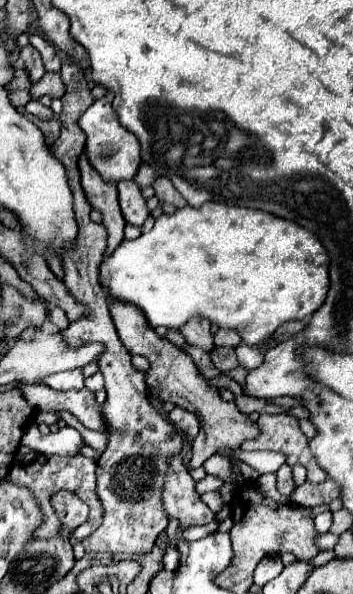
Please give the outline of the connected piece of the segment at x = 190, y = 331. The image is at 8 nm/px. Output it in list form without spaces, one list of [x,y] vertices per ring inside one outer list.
[[[192,322],[192,326],[186,326],[180,332],[184,334],[186,342],[192,344],[192,346],[198,346],[206,352],[212,352],[216,348],[214,340],[212,340],[212,334],[210,334],[210,326],[204,326],[204,322]]]

